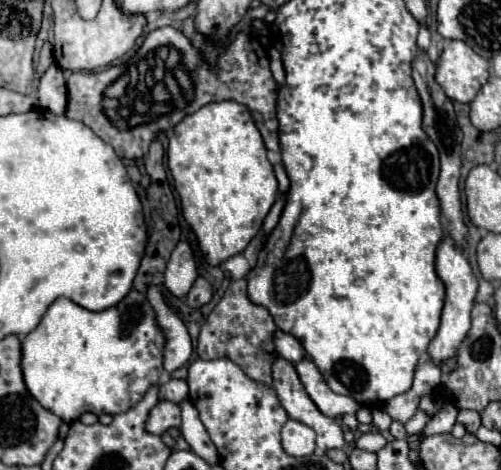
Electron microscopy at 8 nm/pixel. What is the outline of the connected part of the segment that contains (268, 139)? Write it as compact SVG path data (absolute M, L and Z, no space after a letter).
M165 26L147 34L143 46L127 62L119 66L111 66L101 72L73 72L67 78L67 94L69 94L67 116L87 124L101 140L111 144L115 152L127 160L143 158L149 150L151 140L157 136L159 130L171 130L187 114L197 112L205 104L221 102L221 100L235 100L239 104L249 106L255 124L265 140L265 146L269 150L279 152L279 130L277 130L279 124L275 116L277 82L269 70L269 58L265 54L265 49L253 34L245 34L245 32L237 34L237 38L229 44L229 48L219 56L217 68L211 70L197 50L189 50L189 40L181 32L173 30L171 26Z

